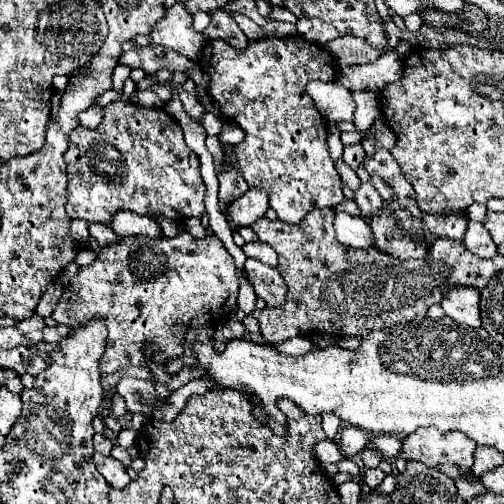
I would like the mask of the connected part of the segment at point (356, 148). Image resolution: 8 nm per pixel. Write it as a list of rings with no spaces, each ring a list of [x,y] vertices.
[[[357,143],[357,145],[351,145],[351,147],[345,147],[345,153],[343,153],[343,161],[351,167],[355,167],[355,163],[359,165],[361,159],[363,159],[365,151],[363,151],[363,145]]]

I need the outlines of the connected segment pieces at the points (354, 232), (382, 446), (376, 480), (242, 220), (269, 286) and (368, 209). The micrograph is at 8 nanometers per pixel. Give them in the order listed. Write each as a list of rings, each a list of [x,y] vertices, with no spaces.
[[[337,211],[333,227],[341,243],[351,247],[373,247],[373,235],[369,235],[369,227],[365,227],[363,217]]]
[[[379,434],[373,441],[384,456],[398,457],[401,453],[402,443],[392,434]]]
[[[365,469],[365,483],[375,489],[381,485],[381,481],[385,479],[385,473],[381,469]]]
[[[249,189],[245,195],[233,201],[227,215],[235,225],[243,227],[253,225],[257,219],[265,217],[267,209],[269,209],[269,195],[263,189]]]
[[[247,257],[245,271],[249,283],[255,289],[255,295],[261,297],[267,303],[267,307],[279,307],[281,303],[285,303],[285,283],[277,269]]]
[[[365,181],[365,183],[359,185],[359,189],[355,191],[355,201],[357,201],[363,217],[369,217],[369,215],[373,215],[373,213],[377,213],[377,211],[383,209],[381,197],[377,195],[375,187],[369,181]]]

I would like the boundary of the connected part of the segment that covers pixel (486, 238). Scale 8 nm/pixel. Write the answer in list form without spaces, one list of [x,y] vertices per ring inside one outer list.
[[[477,221],[467,223],[463,243],[471,253],[475,253],[475,255],[479,255],[483,259],[491,259],[497,253],[497,247],[495,247],[489,231],[485,229],[483,223],[477,223]]]

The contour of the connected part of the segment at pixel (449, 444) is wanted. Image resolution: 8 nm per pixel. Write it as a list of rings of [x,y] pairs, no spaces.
[[[433,427],[417,429],[403,441],[403,453],[407,459],[421,461],[427,467],[437,467],[441,463],[455,463],[469,471],[473,465],[475,443],[465,439],[465,435],[447,435]]]

